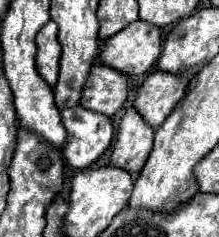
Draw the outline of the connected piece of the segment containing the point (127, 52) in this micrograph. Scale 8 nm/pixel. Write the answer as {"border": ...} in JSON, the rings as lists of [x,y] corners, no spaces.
{"border":[[[137,20],[105,42],[101,62],[125,74],[143,74],[155,66],[159,54],[161,28]]]}

